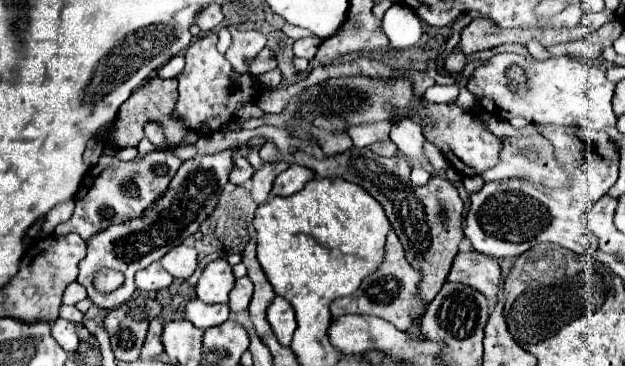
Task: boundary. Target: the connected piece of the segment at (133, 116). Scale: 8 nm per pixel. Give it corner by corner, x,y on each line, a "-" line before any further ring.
152,77
146,85
138,87
130,99
120,107
118,111
118,117
116,117
116,127
114,131
110,133
110,139
106,139
104,143
108,145
116,145
116,147
130,147
130,145
138,145
142,139
144,139
144,123
146,121
158,121
164,125
164,133
166,133
166,139
176,145
184,139
186,135
186,129
184,129
184,123
182,121
176,121
170,117
172,113
172,107
174,103
178,101
178,89
176,89
176,79
160,79
160,77

